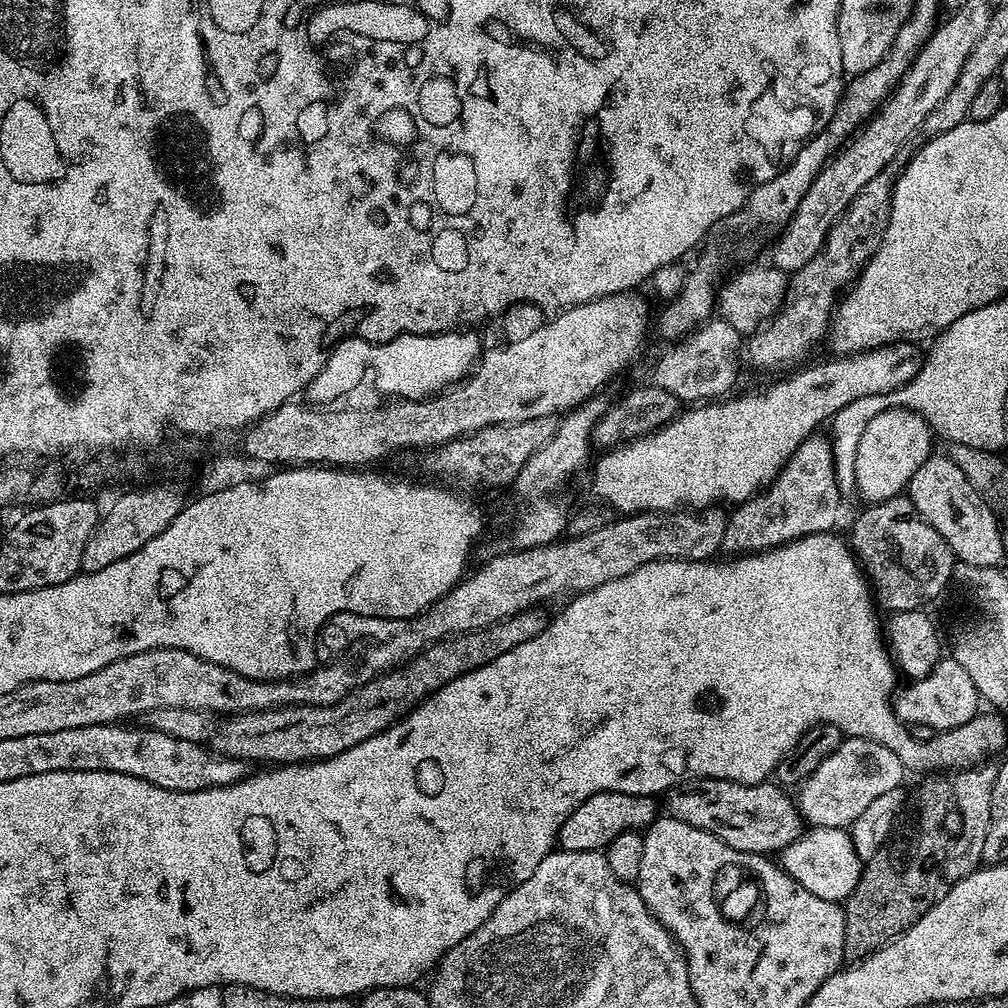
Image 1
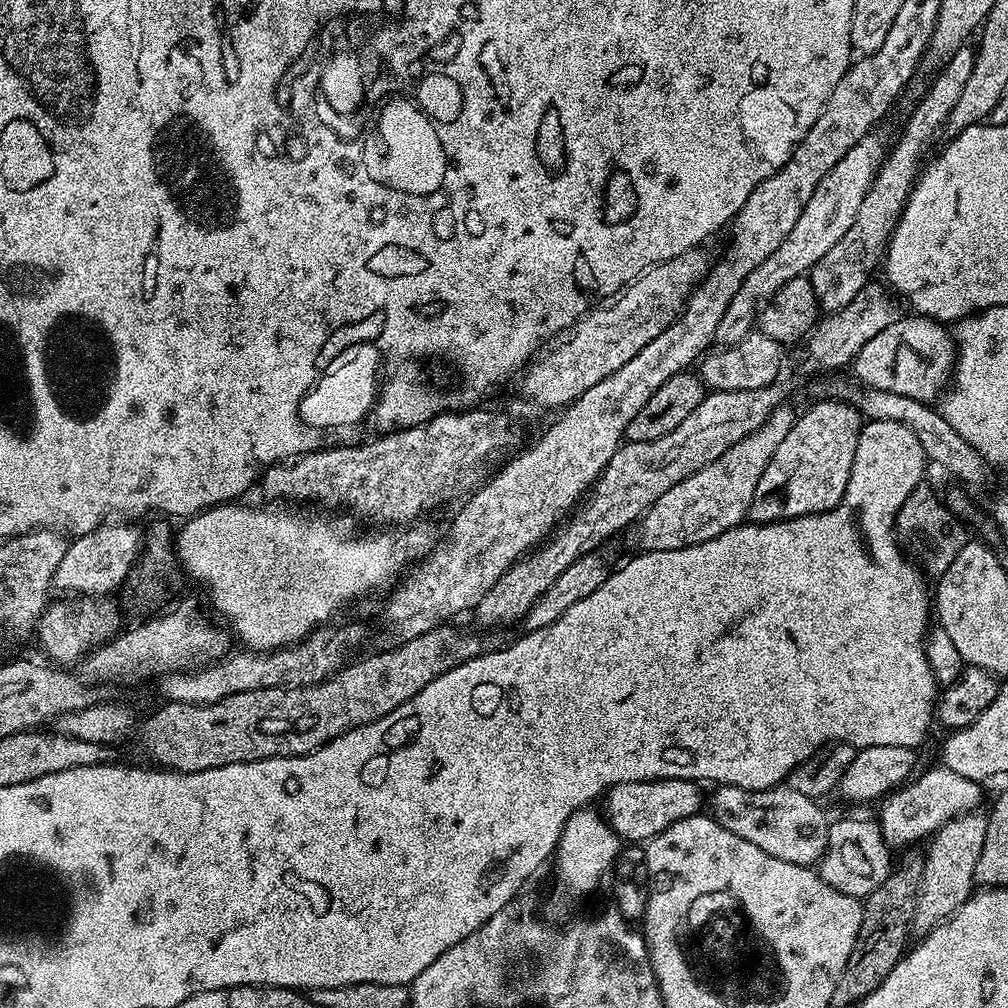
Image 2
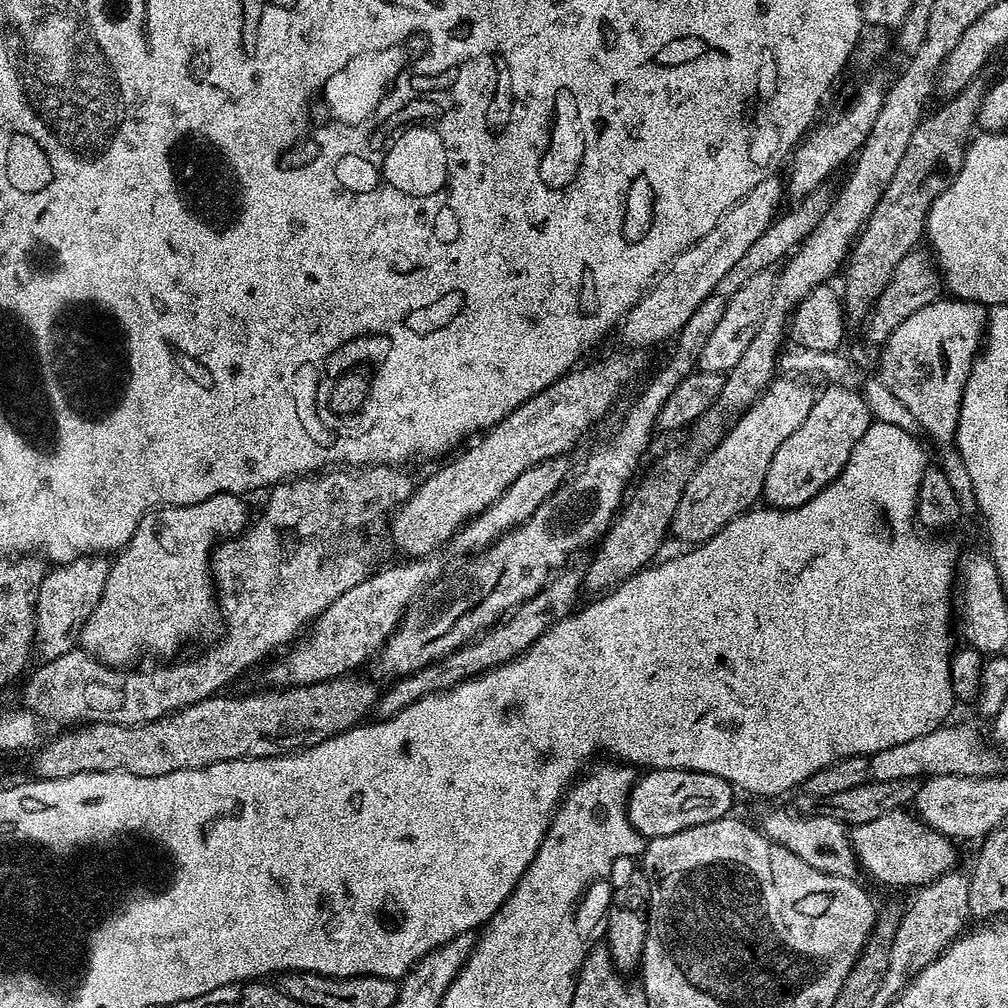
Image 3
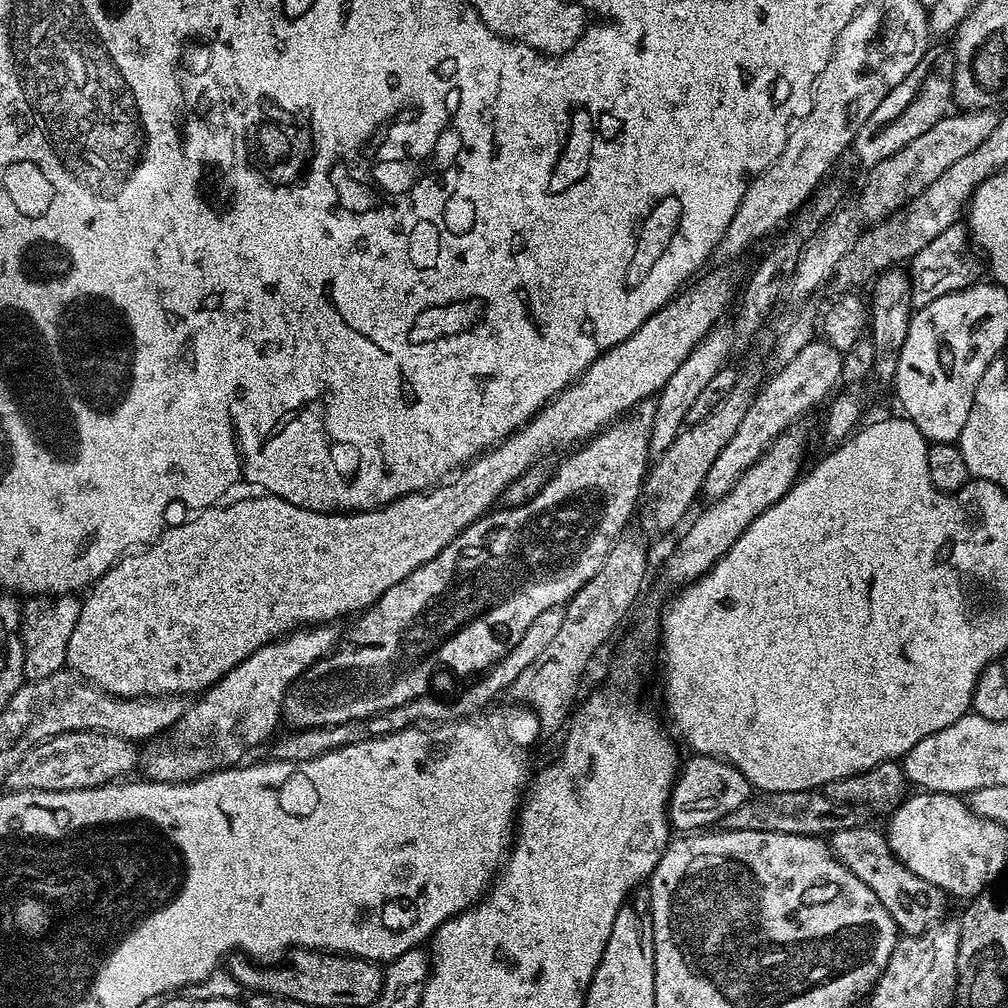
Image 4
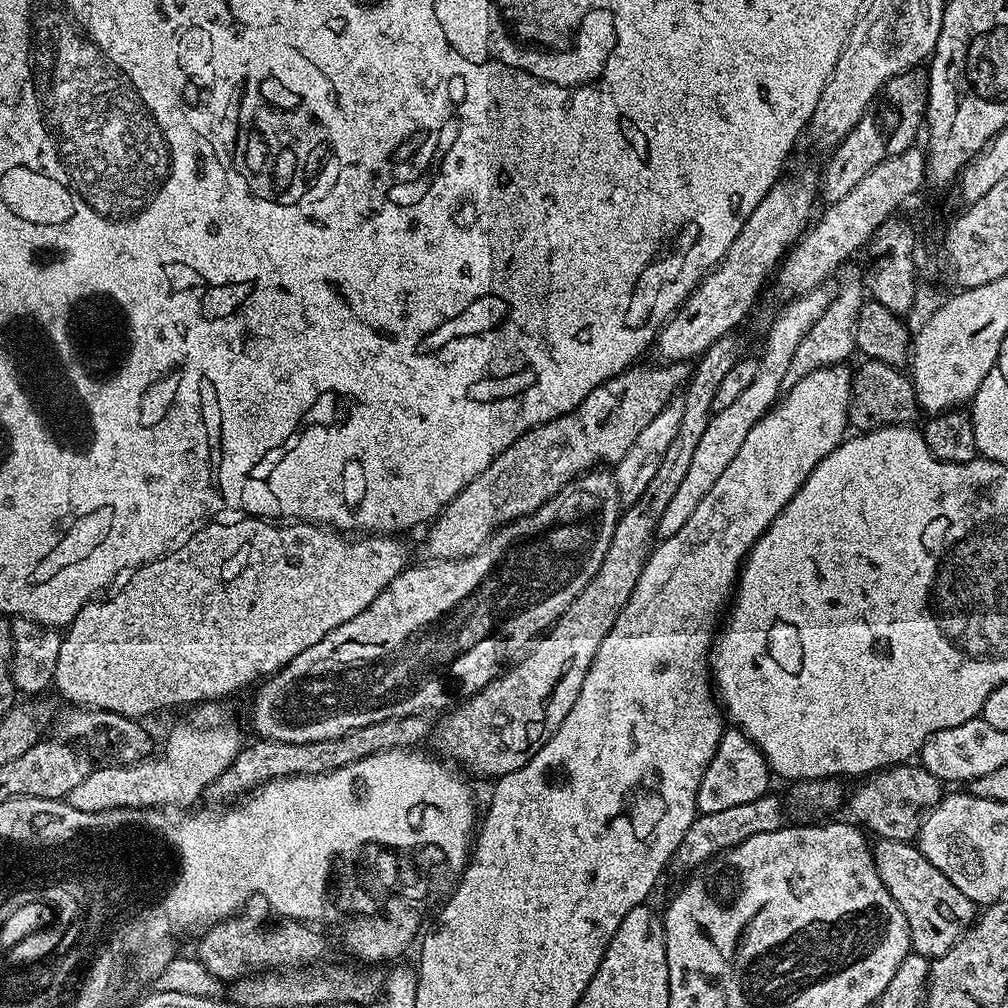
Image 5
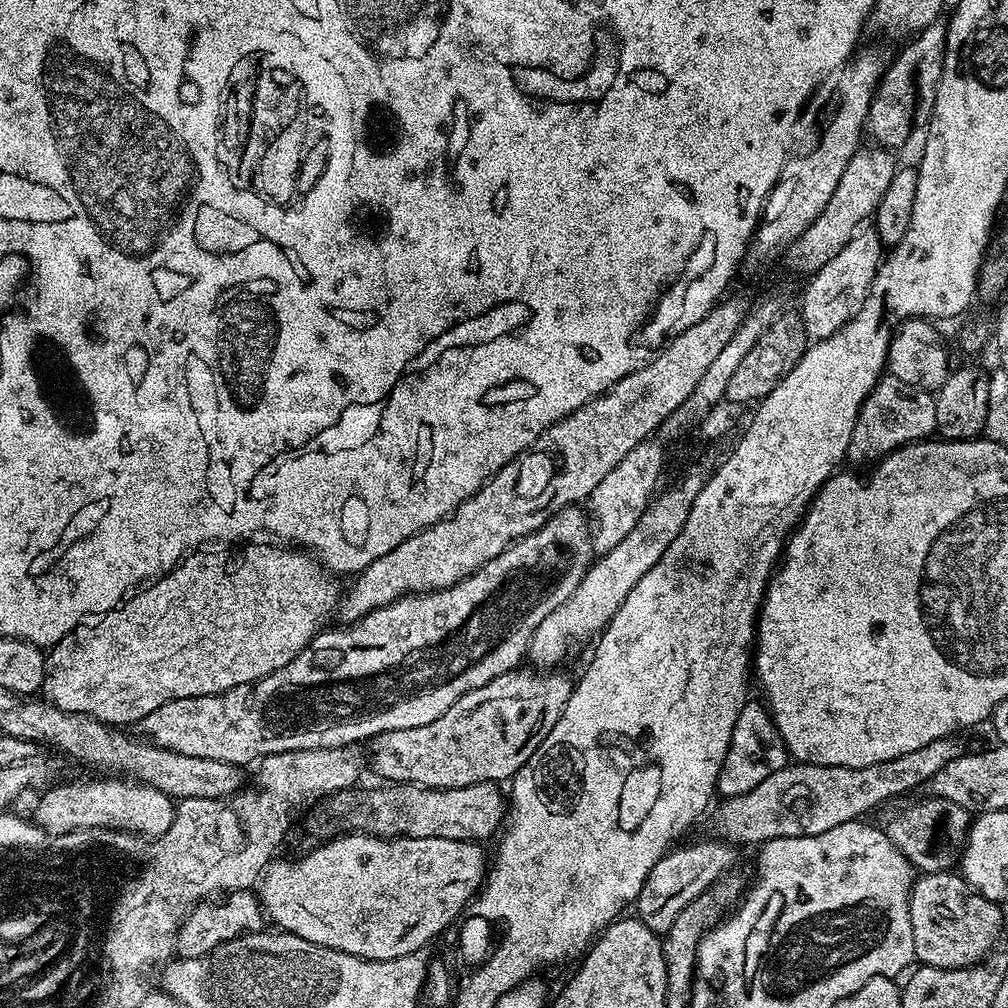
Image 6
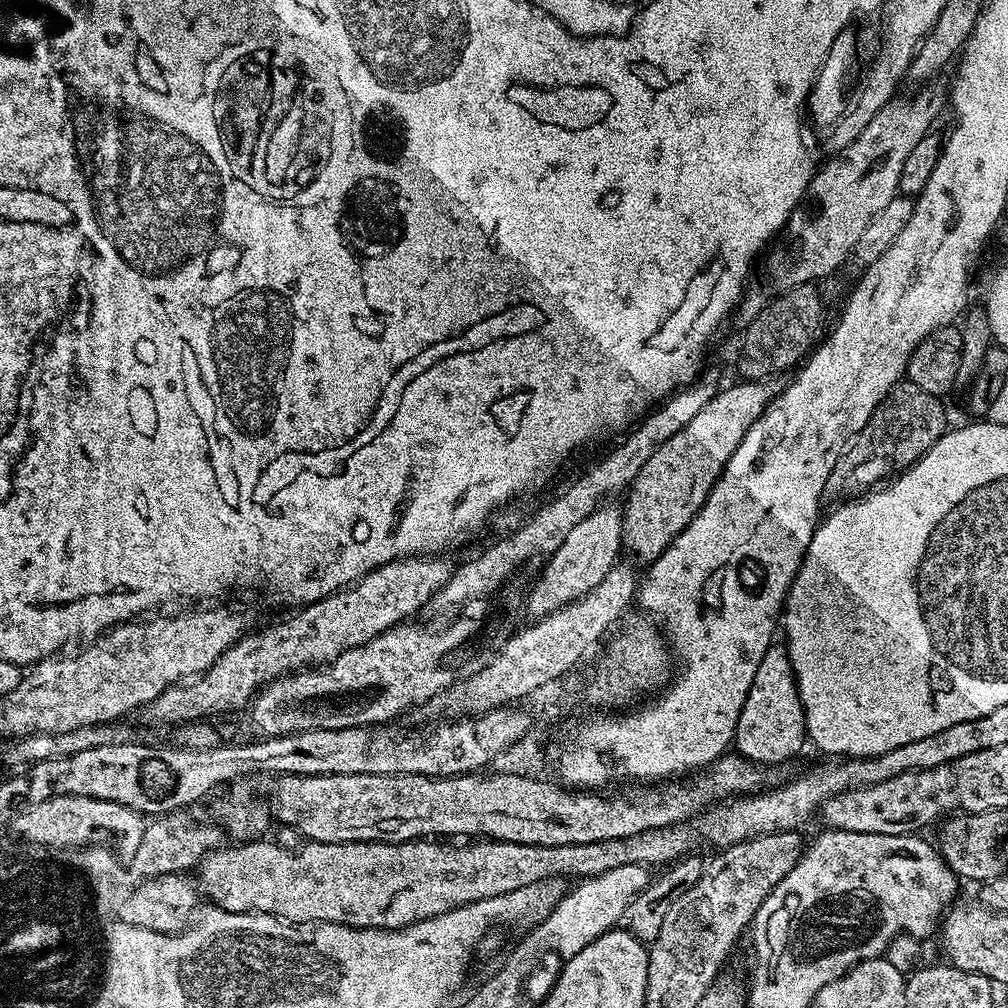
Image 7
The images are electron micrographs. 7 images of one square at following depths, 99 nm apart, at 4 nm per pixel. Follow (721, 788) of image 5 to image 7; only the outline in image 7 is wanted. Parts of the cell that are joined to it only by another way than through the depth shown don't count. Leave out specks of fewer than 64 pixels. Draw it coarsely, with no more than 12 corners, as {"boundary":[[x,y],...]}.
{"boundary":[[787,647],[766,650],[734,748],[780,766],[806,745]]}

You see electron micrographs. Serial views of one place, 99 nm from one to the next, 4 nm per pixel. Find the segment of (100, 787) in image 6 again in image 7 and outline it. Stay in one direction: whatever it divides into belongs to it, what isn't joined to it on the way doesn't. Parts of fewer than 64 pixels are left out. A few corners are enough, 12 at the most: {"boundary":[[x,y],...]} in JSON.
{"boundary":[[46,798],[11,822],[29,845],[107,846],[130,862],[146,820],[130,806]]}

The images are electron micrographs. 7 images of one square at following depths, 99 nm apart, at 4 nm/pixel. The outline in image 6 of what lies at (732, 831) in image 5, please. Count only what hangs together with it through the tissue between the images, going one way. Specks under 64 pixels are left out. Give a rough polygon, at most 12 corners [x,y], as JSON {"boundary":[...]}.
{"boundary":[[711,839],[671,849],[650,870],[635,915],[657,935],[731,869]]}

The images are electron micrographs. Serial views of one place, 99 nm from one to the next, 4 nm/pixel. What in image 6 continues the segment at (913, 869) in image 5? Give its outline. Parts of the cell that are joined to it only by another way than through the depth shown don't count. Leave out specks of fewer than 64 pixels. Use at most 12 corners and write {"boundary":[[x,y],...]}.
{"boundary":[[956,870],[917,875],[916,960],[968,968],[1004,928],[1003,907]]}

